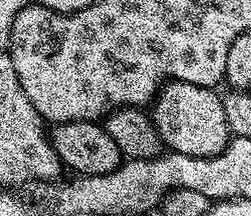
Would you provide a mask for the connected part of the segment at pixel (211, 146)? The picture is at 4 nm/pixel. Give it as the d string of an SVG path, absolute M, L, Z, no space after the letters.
M184 81L167 83L152 104L152 118L163 144L169 150L188 157L216 157L232 138L228 121L224 118L222 95L213 87L201 87Z

